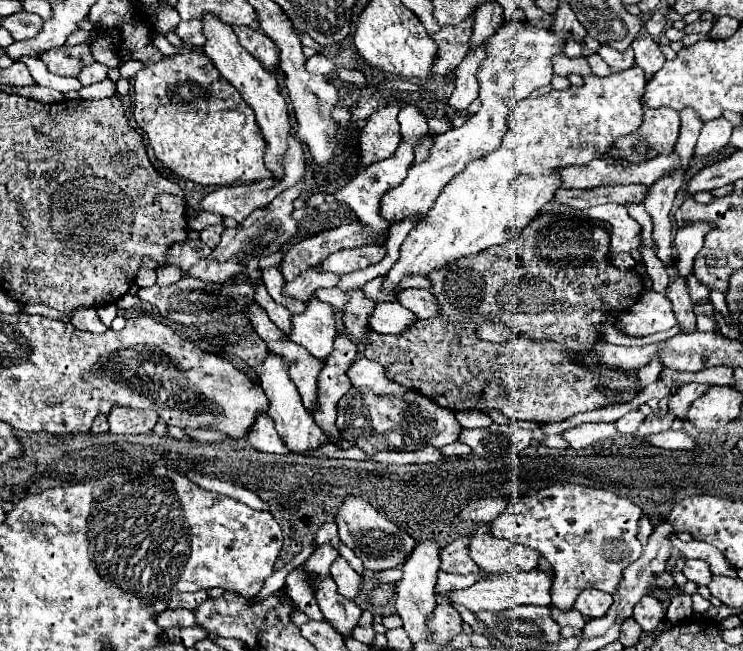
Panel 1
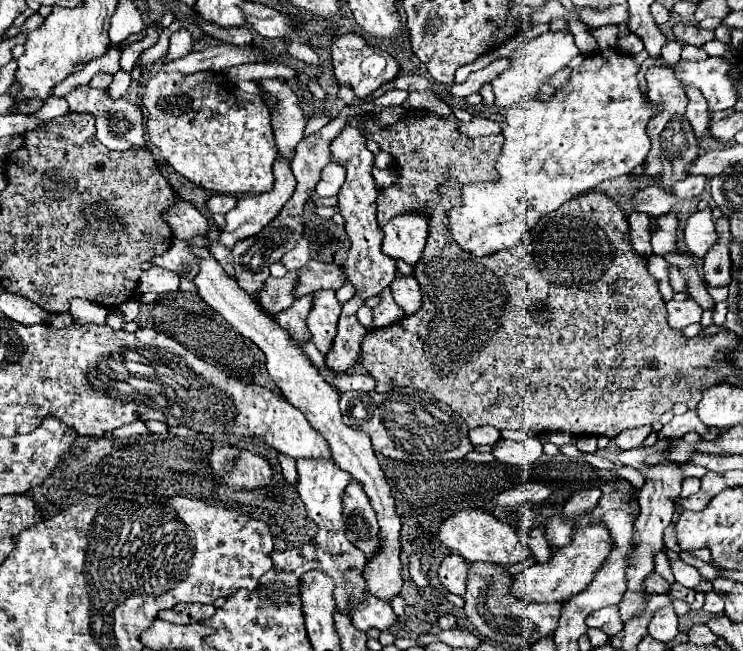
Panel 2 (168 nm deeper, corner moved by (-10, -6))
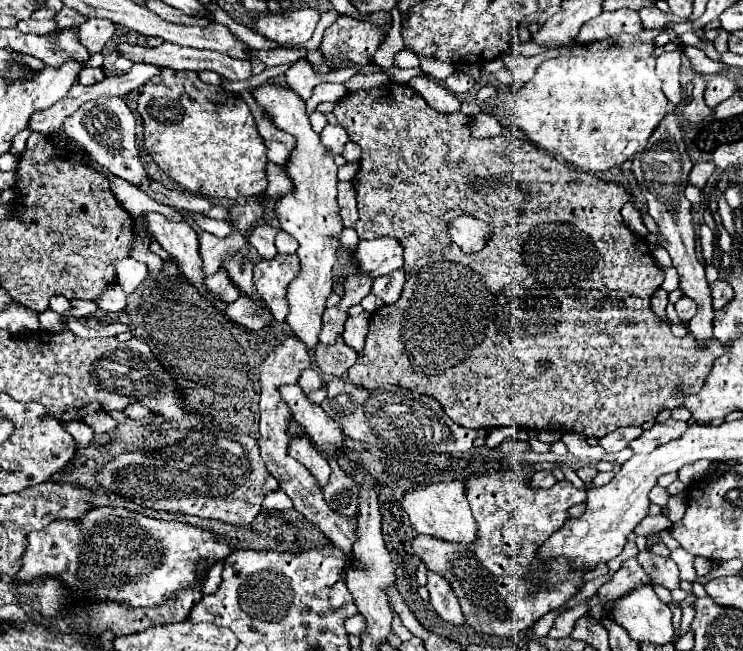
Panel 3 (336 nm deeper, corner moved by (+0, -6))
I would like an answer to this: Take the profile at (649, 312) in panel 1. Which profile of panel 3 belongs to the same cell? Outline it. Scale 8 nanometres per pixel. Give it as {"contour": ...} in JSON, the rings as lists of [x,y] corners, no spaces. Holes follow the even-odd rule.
{"contour":[[[682,295],[680,301],[678,301],[674,307],[676,307],[676,313],[678,313],[678,317],[680,317],[682,321],[690,321],[690,319],[694,317],[694,313],[696,313],[696,303],[694,303],[694,299],[690,299],[690,297],[686,297],[686,295]]]}

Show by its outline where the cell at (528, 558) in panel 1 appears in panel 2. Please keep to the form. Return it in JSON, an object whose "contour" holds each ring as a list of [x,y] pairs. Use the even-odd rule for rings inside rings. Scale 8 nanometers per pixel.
{"contour":[[[460,509],[444,519],[438,527],[438,539],[456,555],[462,555],[468,561],[488,561],[488,563],[502,563],[506,567],[518,565],[526,557],[526,547],[516,535],[510,525],[504,525],[494,515],[482,509]]]}

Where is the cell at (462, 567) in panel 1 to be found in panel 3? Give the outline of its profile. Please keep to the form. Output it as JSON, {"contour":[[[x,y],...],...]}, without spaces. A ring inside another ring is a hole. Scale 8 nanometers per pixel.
{"contour":[[[428,569],[428,583],[426,589],[430,591],[430,603],[434,605],[436,613],[454,625],[464,625],[464,615],[460,611],[458,599],[450,587],[450,583],[446,583],[446,579],[442,579],[442,575],[434,573]]]}

